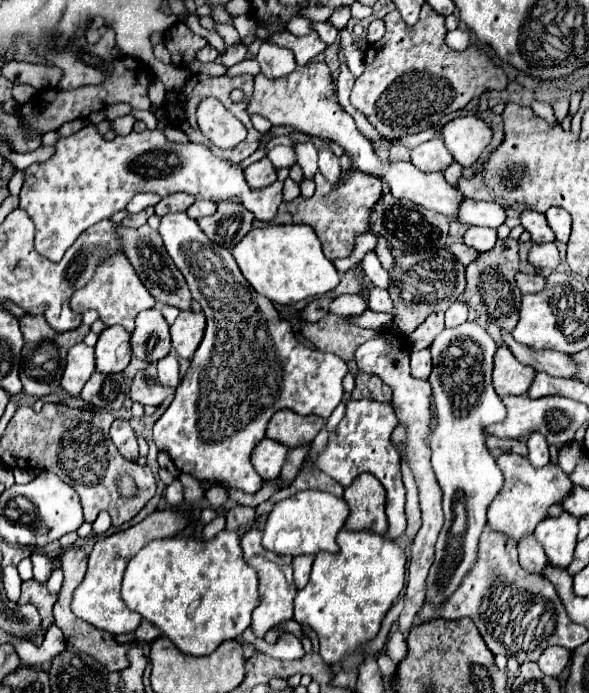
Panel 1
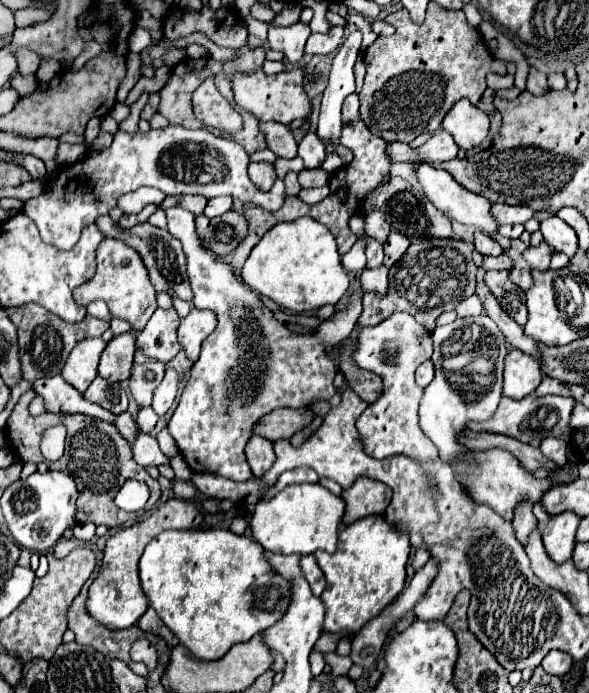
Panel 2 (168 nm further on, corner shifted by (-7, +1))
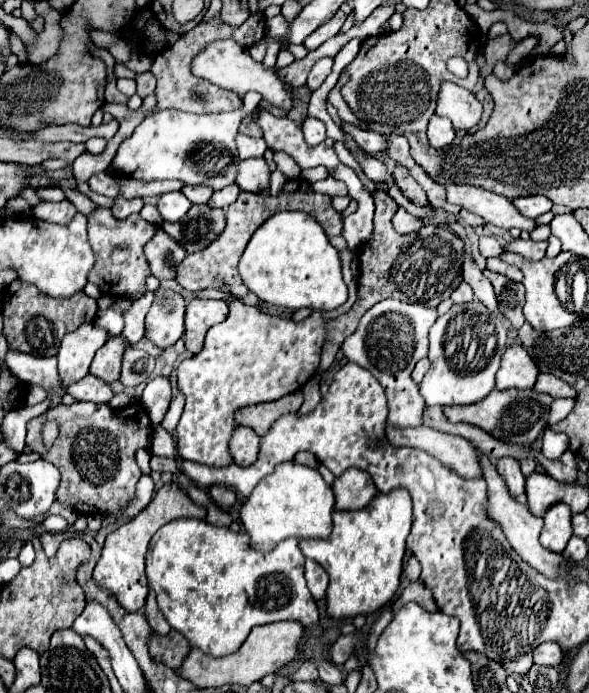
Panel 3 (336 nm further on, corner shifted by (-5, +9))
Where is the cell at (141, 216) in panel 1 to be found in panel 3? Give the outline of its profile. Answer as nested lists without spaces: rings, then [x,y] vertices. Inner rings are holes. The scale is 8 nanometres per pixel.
[[[119,195],[119,197],[115,197],[115,203],[113,203],[111,211],[113,211],[113,217],[115,217],[115,219],[125,219],[125,217],[129,217],[131,213],[139,213],[141,207],[143,207],[143,199],[139,199],[139,197],[135,197],[135,199],[125,199],[125,197]]]

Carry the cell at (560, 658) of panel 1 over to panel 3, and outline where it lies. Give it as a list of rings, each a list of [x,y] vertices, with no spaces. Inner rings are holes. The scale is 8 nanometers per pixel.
[[[541,643],[535,651],[533,651],[533,663],[537,665],[559,665],[563,659],[563,651],[561,647],[557,647],[557,643]]]

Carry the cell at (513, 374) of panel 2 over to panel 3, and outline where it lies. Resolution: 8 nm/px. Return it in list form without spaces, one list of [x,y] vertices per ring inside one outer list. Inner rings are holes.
[[[509,345],[501,357],[501,367],[495,377],[497,389],[531,389],[539,369],[521,345]]]

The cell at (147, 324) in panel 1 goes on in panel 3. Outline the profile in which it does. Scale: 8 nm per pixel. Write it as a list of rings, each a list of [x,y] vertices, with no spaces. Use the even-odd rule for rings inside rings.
[[[173,289],[153,291],[155,299],[145,317],[145,337],[149,337],[157,347],[167,349],[183,335],[183,315],[187,301],[181,293]]]

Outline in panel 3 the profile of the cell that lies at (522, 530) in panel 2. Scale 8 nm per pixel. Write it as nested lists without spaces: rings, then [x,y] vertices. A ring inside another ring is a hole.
[[[513,457],[497,459],[497,471],[505,479],[505,483],[509,487],[509,493],[513,497],[519,497],[519,495],[525,493],[525,477],[523,477],[523,473],[519,469],[517,459],[513,459]]]

